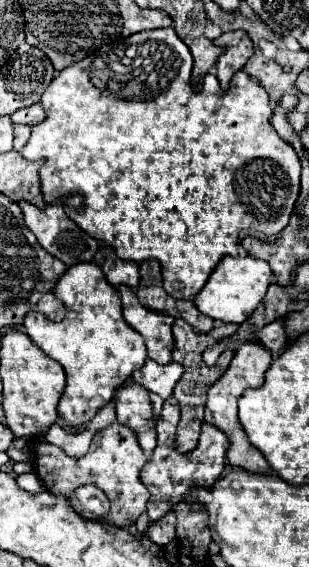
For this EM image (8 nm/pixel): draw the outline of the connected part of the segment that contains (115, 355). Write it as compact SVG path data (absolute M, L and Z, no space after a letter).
M95 262L73 264L67 268L55 282L53 294L67 310L65 318L53 322L41 312L29 312L23 320L23 328L45 354L65 368L67 386L59 402L59 414L63 416L65 426L79 426L89 422L97 410L113 398L115 388L143 366L147 348L139 332L123 320L119 292L107 284L103 270Z

